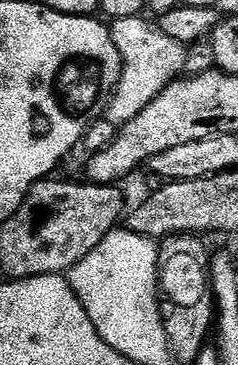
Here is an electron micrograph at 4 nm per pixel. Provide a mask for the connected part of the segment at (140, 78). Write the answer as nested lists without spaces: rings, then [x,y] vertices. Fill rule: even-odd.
[[[142,16],[112,20],[109,28],[113,43],[117,43],[117,51],[123,60],[123,70],[119,85],[111,94],[111,102],[107,104],[105,117],[116,127],[129,123],[133,115],[141,115],[165,87],[176,80],[184,72],[183,64],[187,61],[188,50],[177,39],[169,39],[154,24],[143,21]]]

